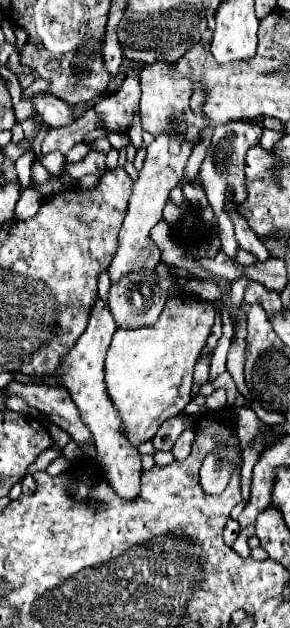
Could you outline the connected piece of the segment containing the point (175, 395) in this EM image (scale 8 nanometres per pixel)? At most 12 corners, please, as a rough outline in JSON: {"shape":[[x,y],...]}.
{"shape":[[168,297],[116,329],[104,383],[138,447],[190,403],[216,311]]}

